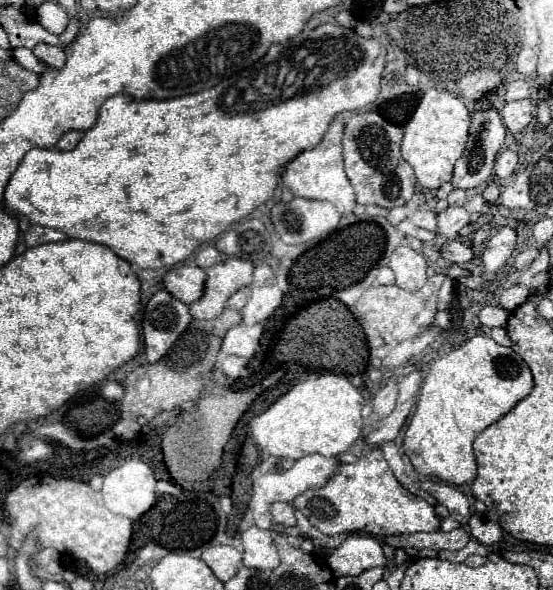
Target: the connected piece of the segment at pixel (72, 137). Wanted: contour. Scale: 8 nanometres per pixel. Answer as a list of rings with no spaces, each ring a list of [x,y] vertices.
[[[68,131],[68,133],[64,133],[62,137],[60,137],[60,141],[54,145],[54,149],[56,151],[70,151],[70,149],[74,149],[76,145],[78,145],[78,141],[82,139],[82,131]]]

